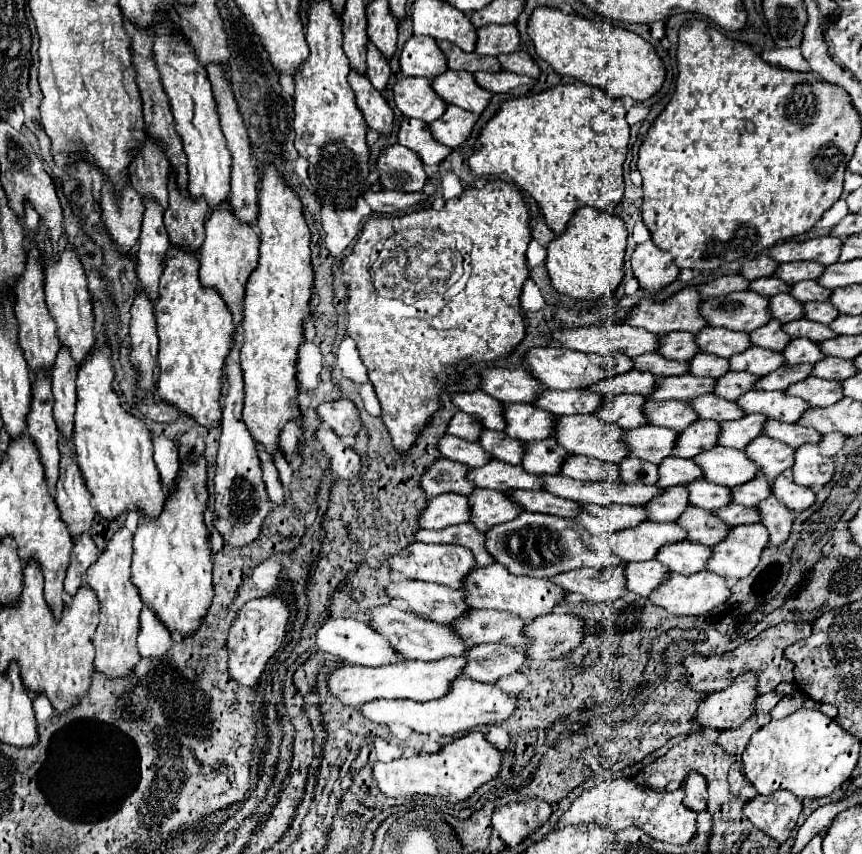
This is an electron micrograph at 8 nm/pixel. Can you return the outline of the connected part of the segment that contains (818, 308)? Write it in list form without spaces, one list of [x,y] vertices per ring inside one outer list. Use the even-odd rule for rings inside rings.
[[[829,301],[805,303],[805,309],[807,309],[807,319],[817,321],[817,323],[825,323],[825,325],[829,325],[833,319],[839,317],[839,311]]]

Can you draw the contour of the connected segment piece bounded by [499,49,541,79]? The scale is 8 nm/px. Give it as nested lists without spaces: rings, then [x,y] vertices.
[[[519,49],[519,51],[513,51],[509,55],[499,55],[499,61],[501,61],[505,71],[527,75],[527,77],[533,77],[533,79],[539,79],[539,75],[541,75],[537,63],[527,55],[527,51]]]

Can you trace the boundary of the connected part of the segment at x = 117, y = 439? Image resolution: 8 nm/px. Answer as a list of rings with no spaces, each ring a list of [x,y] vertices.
[[[103,345],[101,351],[93,347],[91,357],[77,373],[77,411],[75,411],[75,459],[87,491],[93,495],[95,511],[107,521],[119,519],[123,513],[135,509],[141,515],[157,517],[163,511],[167,495],[159,481],[153,463],[151,433],[145,423],[131,417],[113,391],[111,351]]]

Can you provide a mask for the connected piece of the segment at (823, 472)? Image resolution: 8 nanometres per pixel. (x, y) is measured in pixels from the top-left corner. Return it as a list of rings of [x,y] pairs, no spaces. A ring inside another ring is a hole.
[[[803,445],[803,449],[795,451],[793,477],[799,485],[805,487],[823,487],[835,475],[835,461],[831,457],[823,457],[817,445]]]

